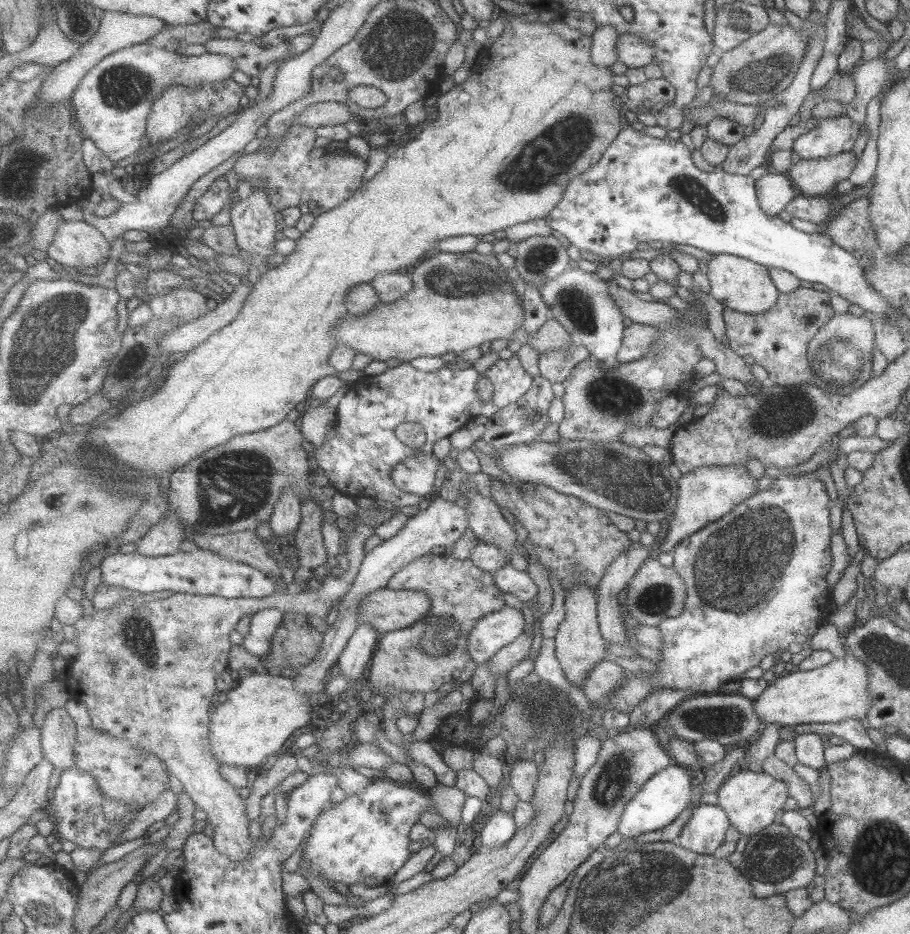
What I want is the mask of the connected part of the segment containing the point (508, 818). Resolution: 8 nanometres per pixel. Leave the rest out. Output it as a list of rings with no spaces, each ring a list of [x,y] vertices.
[[[502,807],[488,820],[482,831],[481,841],[487,848],[505,848],[518,835],[518,822],[515,814]]]

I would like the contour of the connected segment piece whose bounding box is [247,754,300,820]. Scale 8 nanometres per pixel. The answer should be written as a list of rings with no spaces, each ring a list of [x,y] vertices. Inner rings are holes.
[[[294,754],[280,757],[276,763],[257,778],[250,796],[247,798],[248,814],[252,820],[258,820],[263,814],[263,800],[274,788],[278,788],[288,776],[300,772],[298,758]]]

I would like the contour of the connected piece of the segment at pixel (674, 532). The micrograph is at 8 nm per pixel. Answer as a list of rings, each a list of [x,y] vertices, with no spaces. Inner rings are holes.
[[[728,464],[728,466],[708,466],[696,468],[688,474],[682,474],[677,481],[677,506],[670,520],[667,536],[659,546],[659,552],[672,552],[684,538],[700,528],[720,520],[728,515],[740,502],[747,500],[758,492],[757,479],[752,476],[746,466]]]

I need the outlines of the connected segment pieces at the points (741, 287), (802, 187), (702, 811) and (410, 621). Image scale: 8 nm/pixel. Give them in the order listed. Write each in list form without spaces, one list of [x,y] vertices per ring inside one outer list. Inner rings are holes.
[[[733,254],[714,255],[707,263],[707,277],[711,286],[711,294],[723,306],[748,314],[760,314],[770,310],[781,292],[772,282],[770,270],[750,259],[734,256]]]
[[[852,150],[826,159],[801,159],[786,174],[798,188],[800,197],[824,195],[838,182],[849,178],[857,164],[855,157],[856,153]]]
[[[698,804],[675,844],[697,854],[715,855],[730,828],[726,811],[713,804]]]
[[[389,586],[364,598],[360,606],[360,625],[372,623],[380,636],[414,626],[430,615],[434,601],[430,593],[408,589],[397,591]]]

